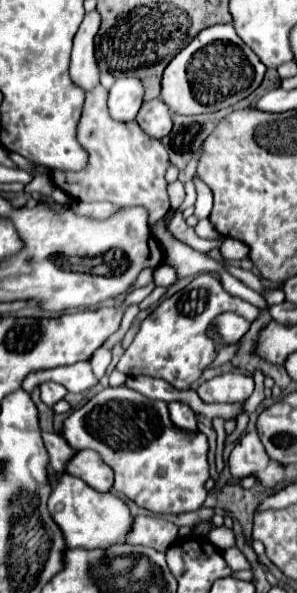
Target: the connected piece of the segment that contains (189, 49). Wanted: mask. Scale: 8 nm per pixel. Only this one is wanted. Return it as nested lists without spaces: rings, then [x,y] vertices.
[[[216,24],[196,36],[186,48],[182,48],[166,66],[162,74],[160,100],[174,114],[206,114],[230,108],[236,102],[252,94],[262,78],[266,66],[256,54],[240,40],[232,24]]]

